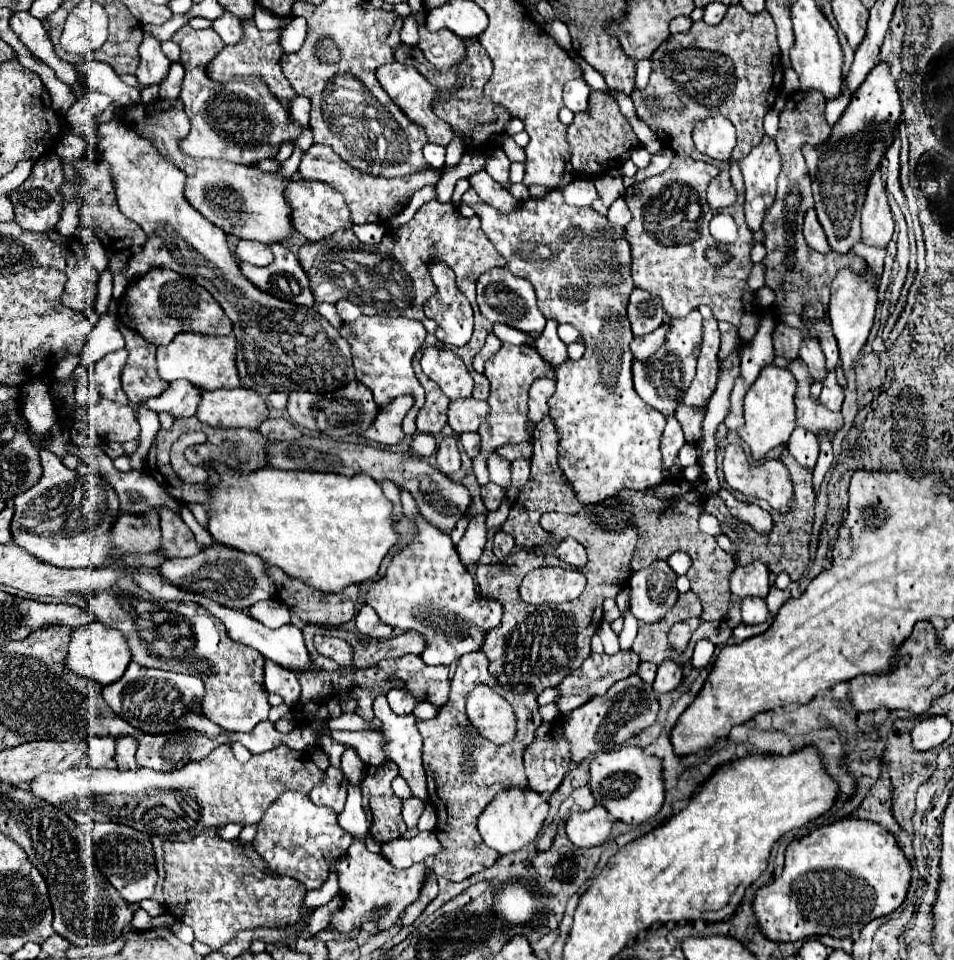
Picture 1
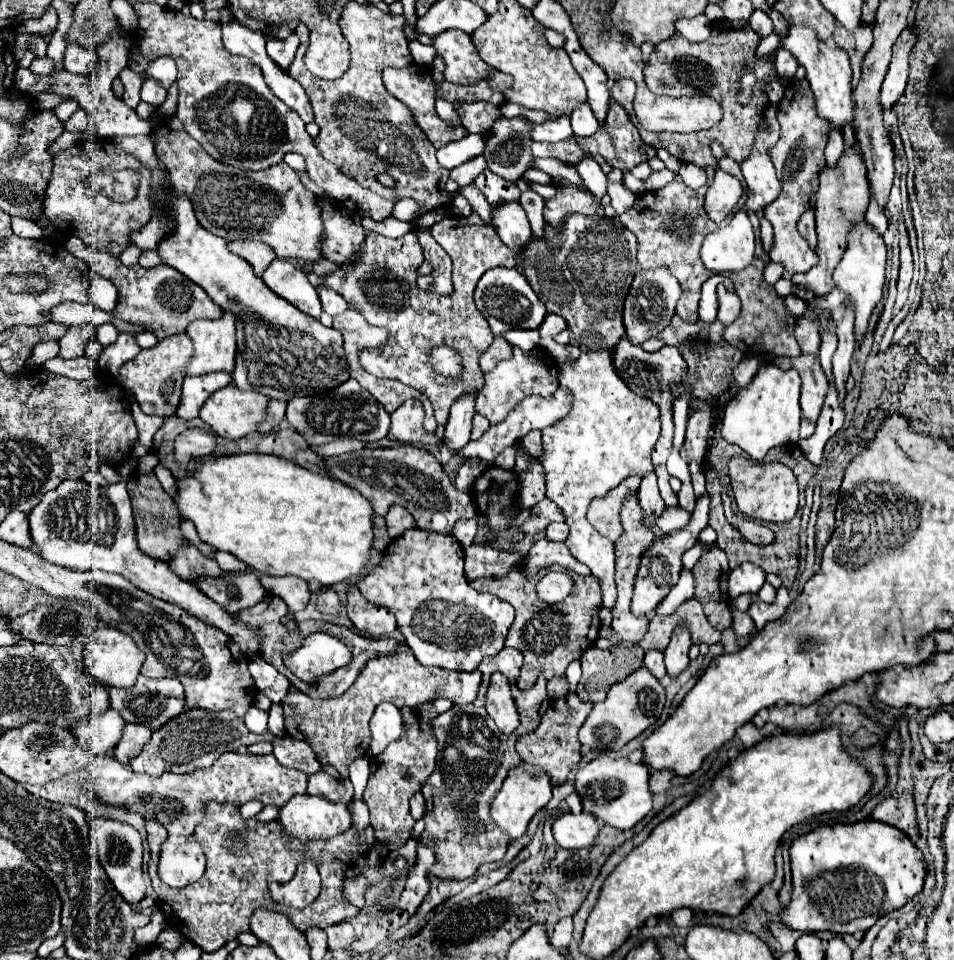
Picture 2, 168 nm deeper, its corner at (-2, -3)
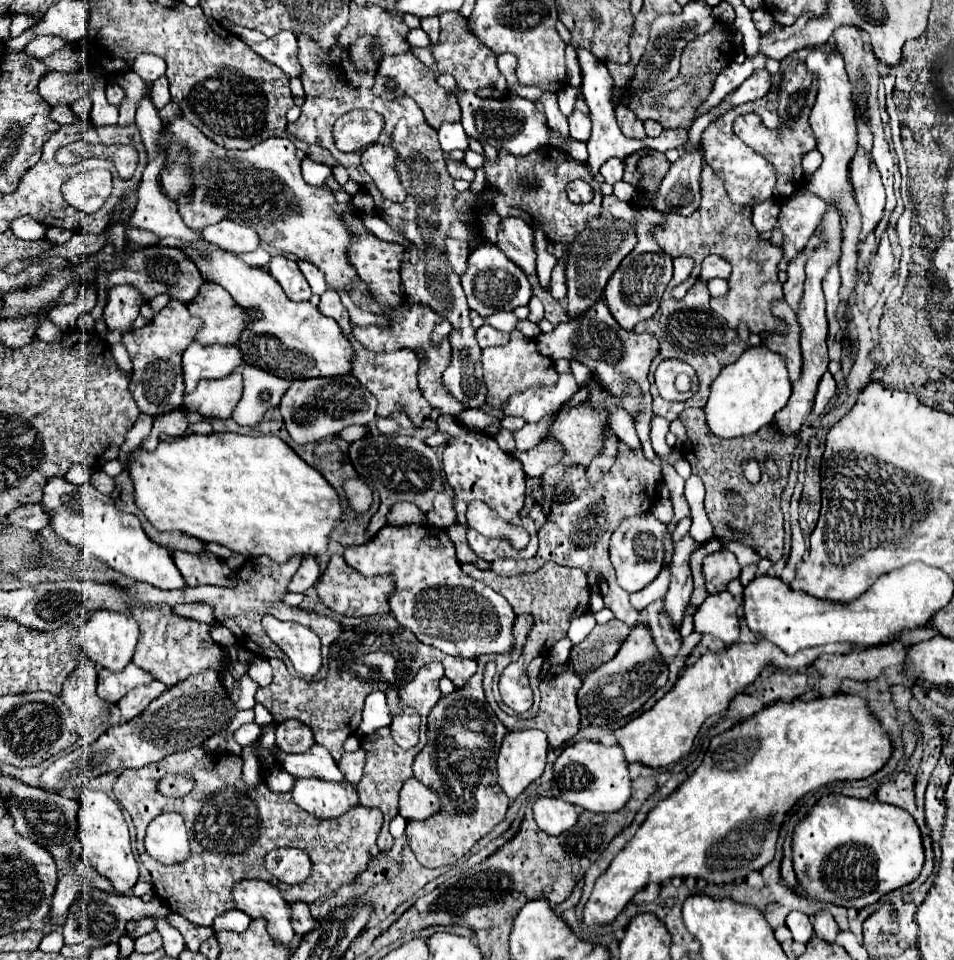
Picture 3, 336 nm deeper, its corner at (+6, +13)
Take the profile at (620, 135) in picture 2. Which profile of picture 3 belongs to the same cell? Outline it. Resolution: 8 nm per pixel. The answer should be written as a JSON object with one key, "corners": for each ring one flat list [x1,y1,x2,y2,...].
{"corners":[[616,106,616,118,620,120,620,130,624,136,628,138,638,138,638,140,644,140,646,138,646,132,644,132,644,126,642,122,634,116,632,110,628,110,628,106]]}

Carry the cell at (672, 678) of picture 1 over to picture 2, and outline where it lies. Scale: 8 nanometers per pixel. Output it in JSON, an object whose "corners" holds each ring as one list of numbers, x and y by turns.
{"corners":[[678,626,674,630,674,636,672,636,668,648,664,650,664,662,666,662,666,670,668,670,670,678,676,678,680,672,684,672,688,668,690,646,692,646,690,632,684,626]]}

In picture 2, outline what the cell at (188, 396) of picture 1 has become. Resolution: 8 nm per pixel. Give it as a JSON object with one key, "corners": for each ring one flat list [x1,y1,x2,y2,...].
{"corners":[[216,372,216,374,208,374,208,376,186,376,184,386,182,386,182,398,176,408,176,416,184,418,184,420,198,418,198,412,200,412,204,400,212,392,228,386,230,382,232,382,232,376,224,374,224,372]]}

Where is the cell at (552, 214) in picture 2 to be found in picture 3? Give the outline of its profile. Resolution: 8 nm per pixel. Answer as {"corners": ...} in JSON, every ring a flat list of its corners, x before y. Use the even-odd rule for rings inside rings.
{"corners":[[544,146,538,148,536,152,530,152,530,156,510,156,510,152,498,152,496,162,486,160,484,166,486,180,496,188,496,196,492,200,492,210,500,216,518,216,532,224,534,228,542,228,548,242,562,242,562,244,572,244,574,238,586,228,586,224,594,218,600,216,600,206,602,206,602,190,600,182,594,180,594,176,588,172,584,162,574,160,568,152,554,148,554,146],[572,180,584,180,594,188,594,198,588,204,572,204,566,196,566,184],[522,182,534,184,532,188,524,188]]}

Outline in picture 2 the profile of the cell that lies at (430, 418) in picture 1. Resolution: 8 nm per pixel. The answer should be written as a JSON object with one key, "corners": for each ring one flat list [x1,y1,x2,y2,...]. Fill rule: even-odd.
{"corners":[[472,212,468,218,448,214,446,218,430,226,430,234,454,260,452,294,442,296,416,288,418,268,424,256,418,234,414,232,408,232,398,240,372,232,362,244,358,258,350,264,338,266,336,272,322,276,320,286,344,296,344,300,370,324,388,328,388,346,384,350,364,350,360,354,360,364,374,376,396,378,426,394,432,400,438,426,444,426,449,417,450,406,454,400,458,400,458,396,480,392,484,388,484,374,482,370,478,370,478,358,488,350,494,334,490,332,486,318,478,312,474,304,474,288,484,272,498,266,516,266,516,256,510,248,502,244,496,230,490,224,484,224,476,212],[442,344,448,344,460,352,466,366,460,380,448,380,432,374,428,354,434,346]]}

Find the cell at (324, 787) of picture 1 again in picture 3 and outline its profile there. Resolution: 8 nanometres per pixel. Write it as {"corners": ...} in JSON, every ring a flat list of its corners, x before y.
{"corners":[[318,744,310,746,306,752,300,752,300,754,278,752,278,762,296,778,320,778,320,780,332,780,332,782,344,780,330,752]]}

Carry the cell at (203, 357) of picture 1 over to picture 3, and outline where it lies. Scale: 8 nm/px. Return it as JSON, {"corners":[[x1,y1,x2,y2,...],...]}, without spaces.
{"corners":[[204,282,198,290,198,296,188,304,192,316,204,320,204,328,198,330,196,342,200,344,236,344,246,324,250,322,246,308,238,308,238,302,232,300,218,284]]}

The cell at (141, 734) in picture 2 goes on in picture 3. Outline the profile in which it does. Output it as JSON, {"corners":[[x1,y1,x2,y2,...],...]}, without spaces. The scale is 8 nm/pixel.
{"corners":[[154,680,154,684,146,684,142,688,134,688,134,692,128,692,120,702,120,710,122,710,122,718,130,720,134,716,138,716,156,696,160,696,166,690,166,684,162,684,160,680]]}

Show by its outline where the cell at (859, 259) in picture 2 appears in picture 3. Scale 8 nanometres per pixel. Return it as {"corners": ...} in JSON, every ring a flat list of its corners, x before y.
{"corners":[[858,146,856,156,852,158,850,180,852,180,854,194,856,194,860,212,862,212,860,240,864,240,866,234,870,234,876,228,876,224,880,222,886,196,884,196,880,172,872,160,872,154,866,152,862,146]]}

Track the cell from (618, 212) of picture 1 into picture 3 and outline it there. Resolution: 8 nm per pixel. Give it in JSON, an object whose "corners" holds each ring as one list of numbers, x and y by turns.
{"corners":[[618,158,606,160,606,162,602,164,602,168,600,168,600,174,606,178,608,184,614,184,614,182,622,180,622,172,624,172,624,164,622,164,622,160,618,160]]}

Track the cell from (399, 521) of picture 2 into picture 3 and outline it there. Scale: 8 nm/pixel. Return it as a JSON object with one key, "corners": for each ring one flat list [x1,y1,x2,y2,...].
{"corners":[[400,502,400,504,394,504,394,508,388,512,388,524,394,524,394,526,410,526,410,524,422,526,422,524,426,524,426,514,420,508,416,508,414,504]]}

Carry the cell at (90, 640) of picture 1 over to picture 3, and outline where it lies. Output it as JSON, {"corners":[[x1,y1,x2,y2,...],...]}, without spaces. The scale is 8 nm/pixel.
{"corners":[[98,610,94,616,88,620,84,630,76,636,74,640,78,646,86,650,86,654,102,668,110,672,122,672,126,664,132,662,134,648,138,642,138,624,132,616,120,614,120,612,110,612,110,610]]}

